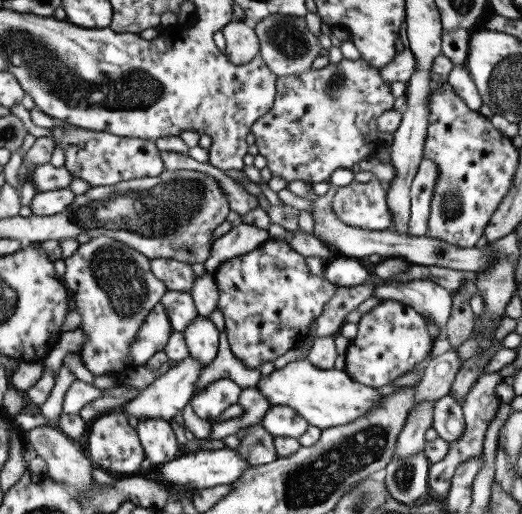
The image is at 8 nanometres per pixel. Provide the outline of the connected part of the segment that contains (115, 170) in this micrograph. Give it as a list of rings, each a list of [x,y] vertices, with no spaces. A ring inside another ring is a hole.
[[[69,124],[51,126],[49,131],[55,146],[60,146],[64,153],[65,170],[72,178],[81,179],[90,187],[111,186],[117,182],[158,176],[164,172],[160,152],[154,146],[154,141],[119,137]]]

